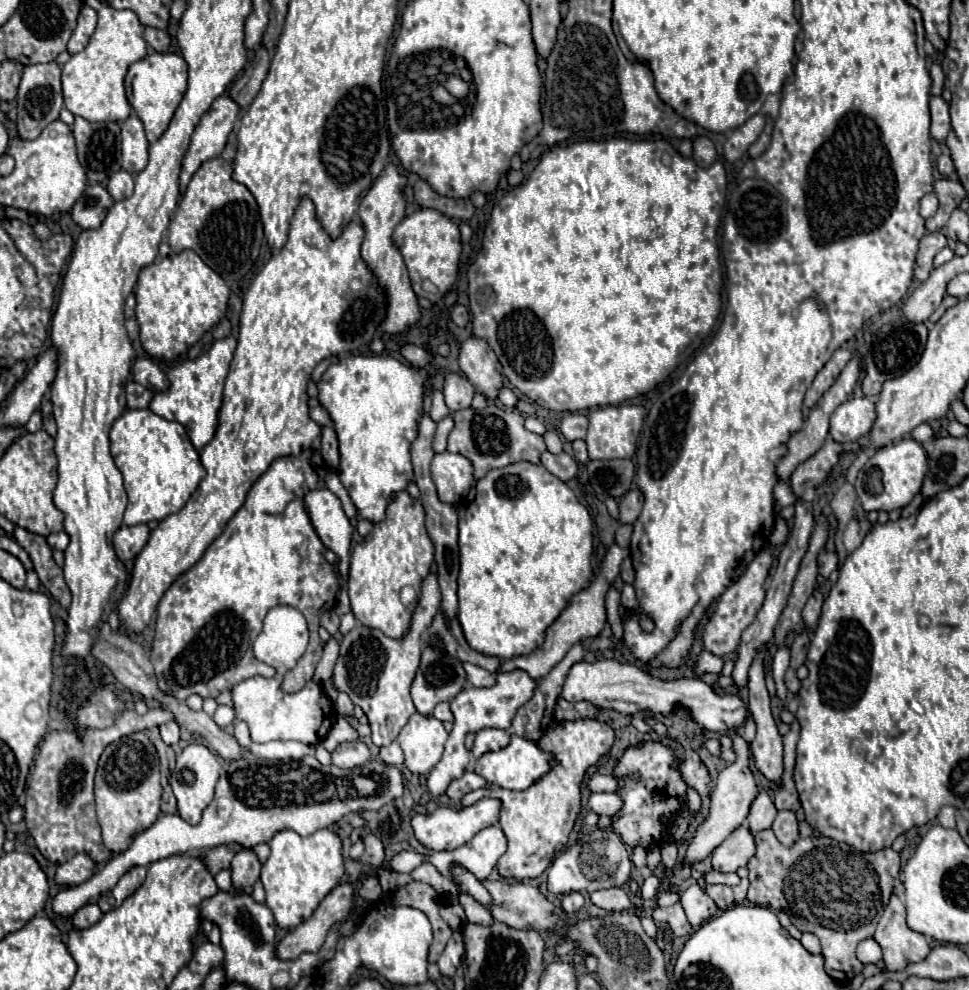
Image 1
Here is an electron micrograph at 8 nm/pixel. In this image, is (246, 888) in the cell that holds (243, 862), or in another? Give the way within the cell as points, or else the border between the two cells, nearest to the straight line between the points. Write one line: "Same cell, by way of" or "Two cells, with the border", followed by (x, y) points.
Same cell, by way of (240, 875)

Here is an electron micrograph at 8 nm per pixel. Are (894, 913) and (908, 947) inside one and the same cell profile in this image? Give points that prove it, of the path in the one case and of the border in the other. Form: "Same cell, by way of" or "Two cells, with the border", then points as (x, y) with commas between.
Same cell, by way of (898, 931)

